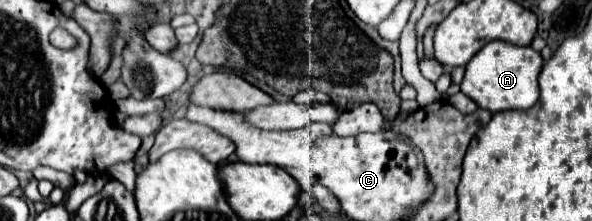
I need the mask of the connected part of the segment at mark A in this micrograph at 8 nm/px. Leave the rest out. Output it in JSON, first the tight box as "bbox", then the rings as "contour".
{"bbox":[461,41,543,113],"contour":[[[507,41],[487,43],[475,57],[465,65],[465,77],[461,81],[461,91],[471,97],[479,107],[497,113],[507,109],[531,109],[539,99],[537,77],[541,73],[543,59],[531,47],[511,45]]]}

